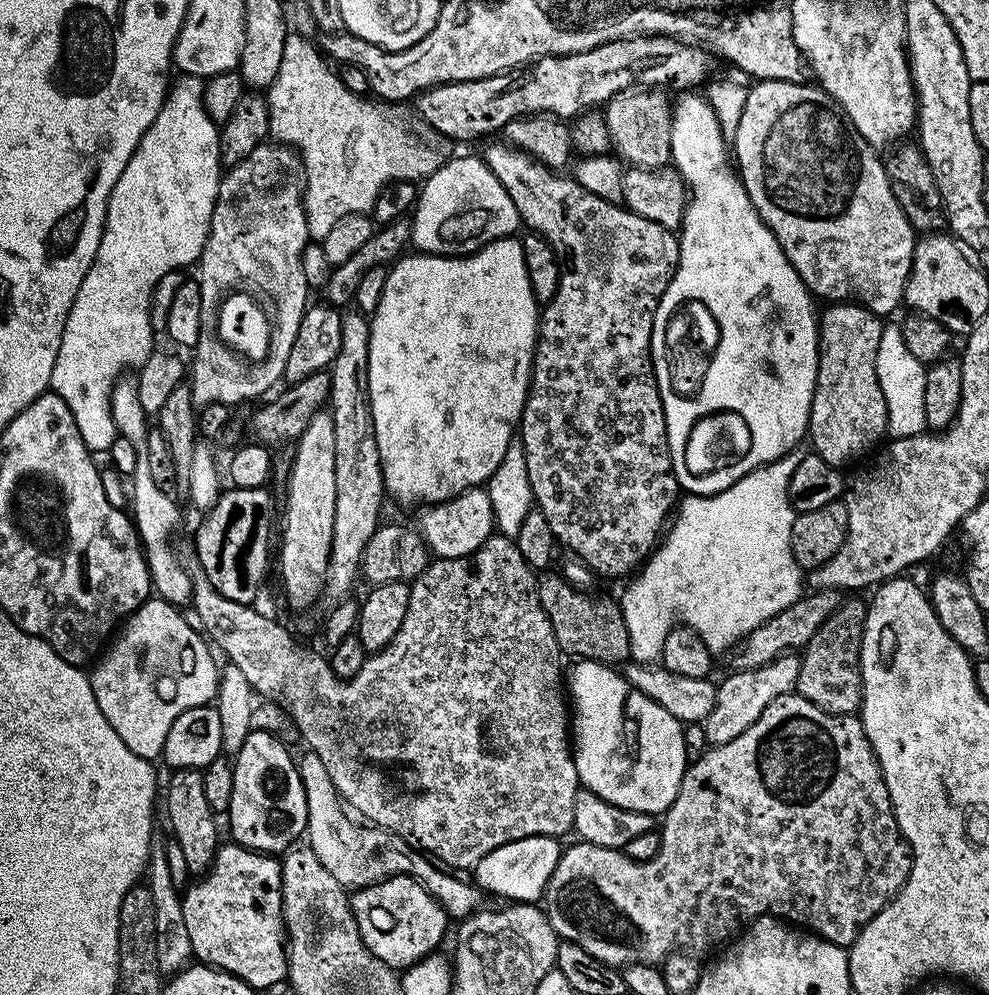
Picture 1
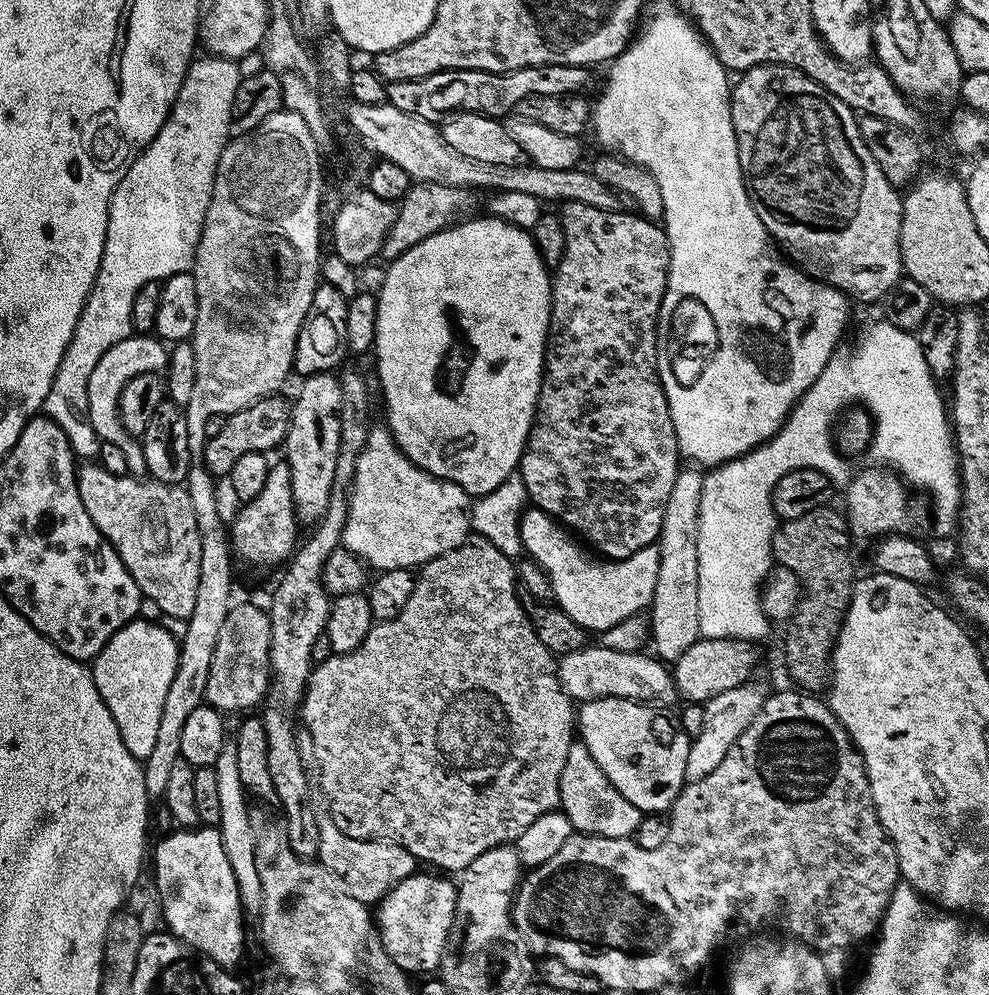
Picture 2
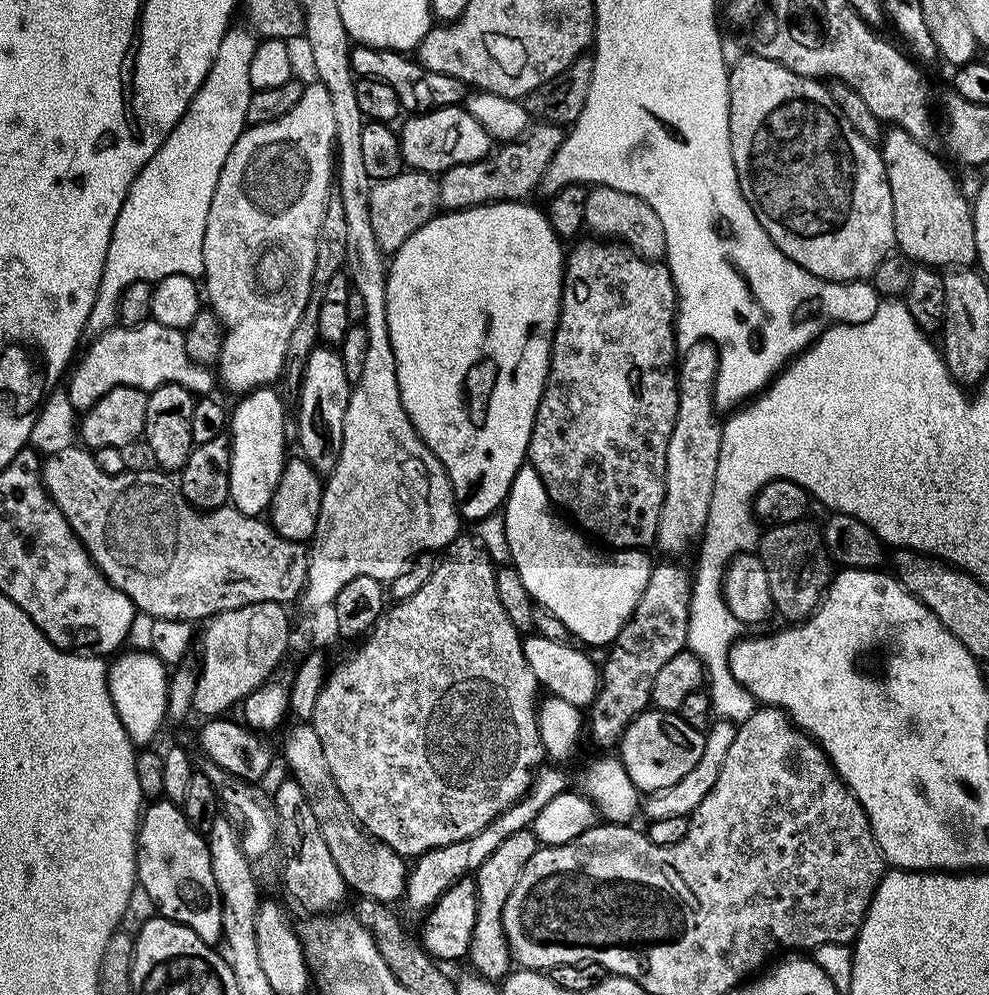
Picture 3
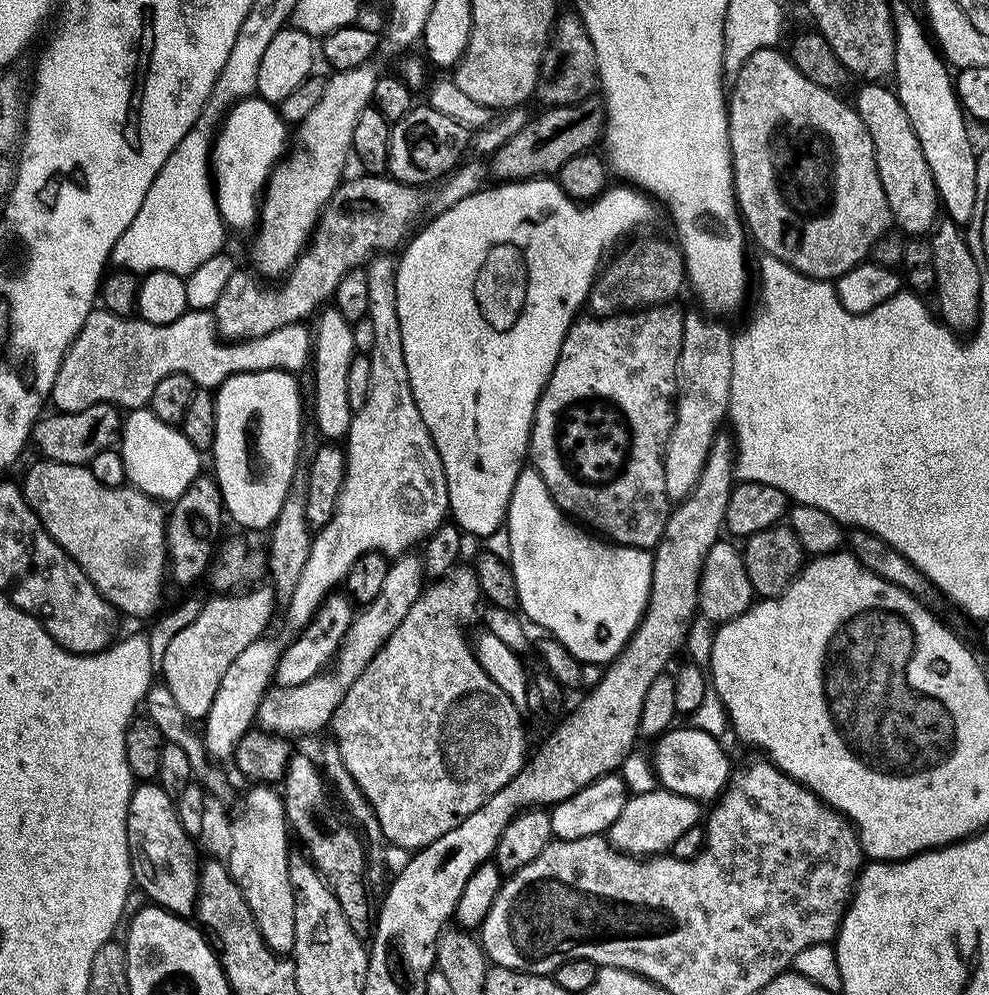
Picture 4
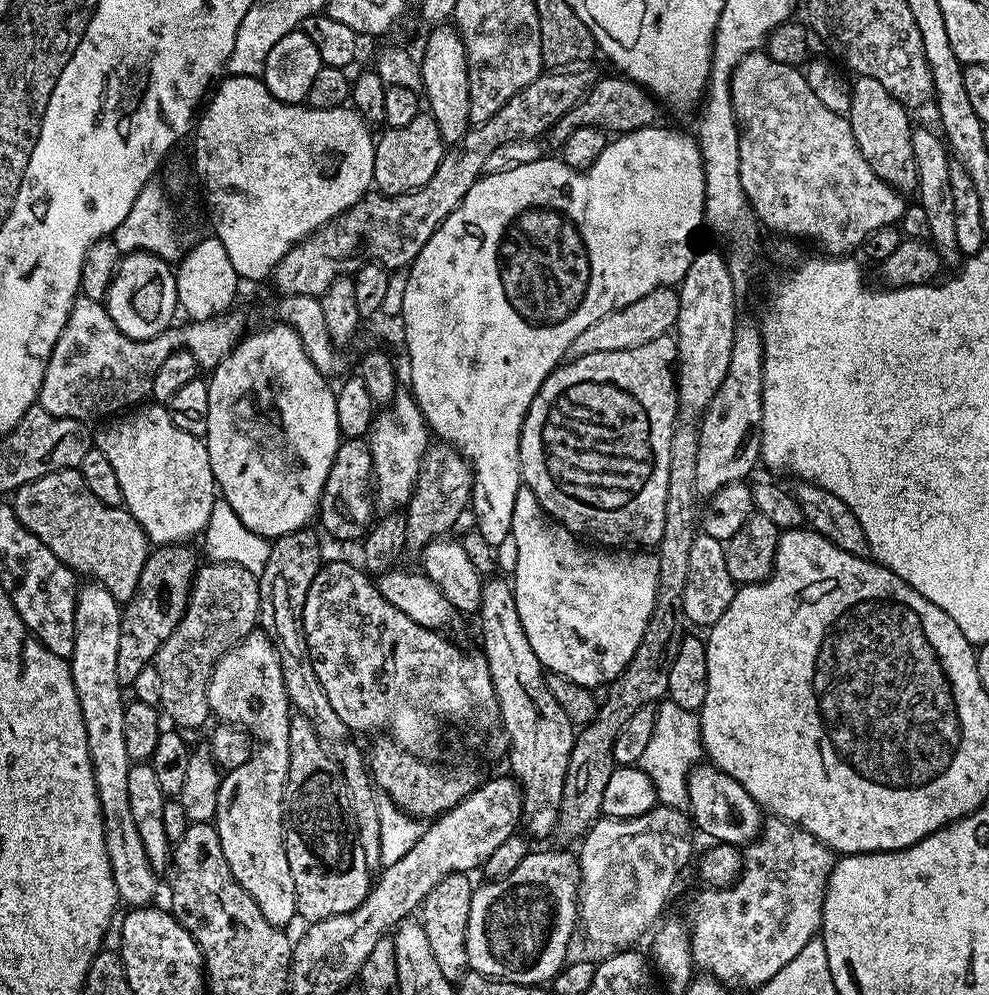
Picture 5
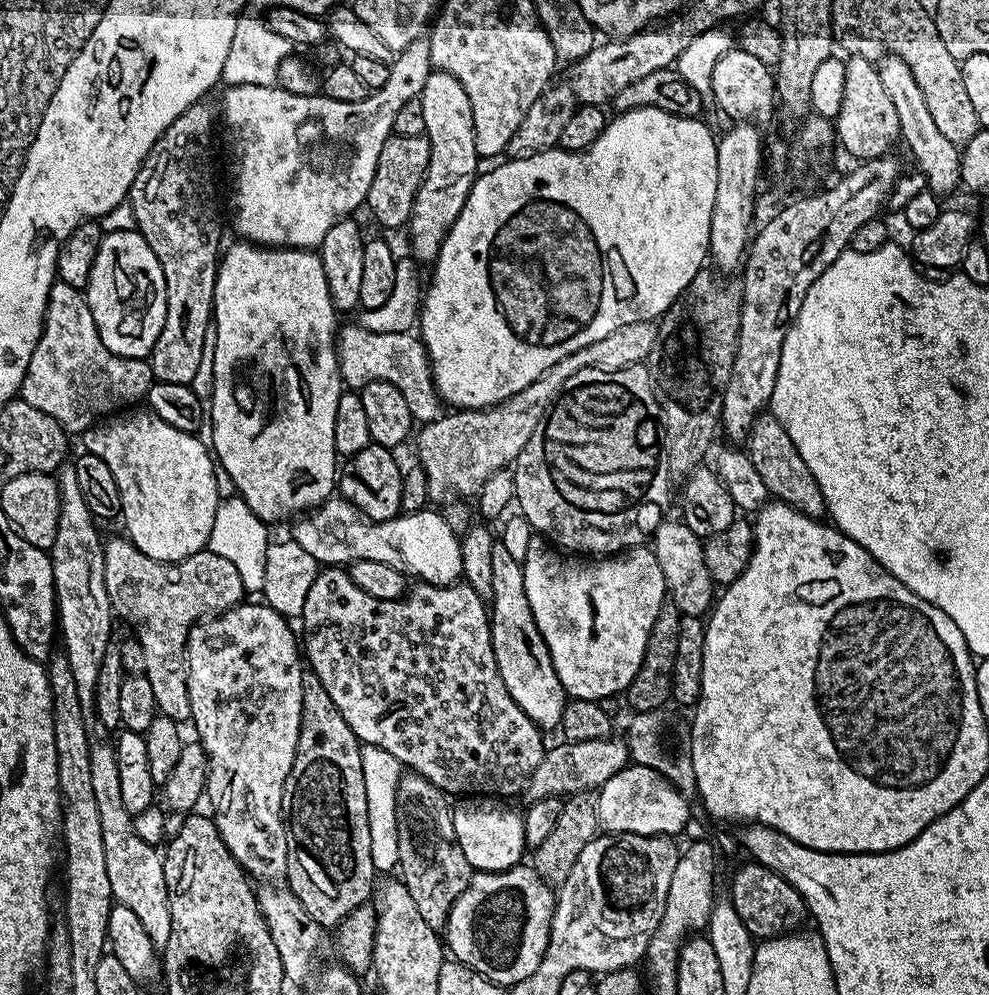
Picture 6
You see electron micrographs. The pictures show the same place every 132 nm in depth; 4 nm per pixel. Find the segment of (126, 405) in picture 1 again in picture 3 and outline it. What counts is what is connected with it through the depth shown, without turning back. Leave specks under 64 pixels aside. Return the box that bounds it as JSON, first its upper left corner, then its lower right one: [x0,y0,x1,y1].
[67,322,194,414]

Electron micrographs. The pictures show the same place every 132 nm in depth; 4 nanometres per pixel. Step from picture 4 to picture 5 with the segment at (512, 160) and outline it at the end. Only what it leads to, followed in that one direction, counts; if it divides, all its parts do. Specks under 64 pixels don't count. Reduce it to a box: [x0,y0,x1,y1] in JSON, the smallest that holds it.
[546,75,661,145]

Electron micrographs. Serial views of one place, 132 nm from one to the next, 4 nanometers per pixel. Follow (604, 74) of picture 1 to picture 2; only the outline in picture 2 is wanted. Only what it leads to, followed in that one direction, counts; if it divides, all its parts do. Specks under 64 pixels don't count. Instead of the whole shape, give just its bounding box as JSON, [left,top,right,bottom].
[387,64,588,121]

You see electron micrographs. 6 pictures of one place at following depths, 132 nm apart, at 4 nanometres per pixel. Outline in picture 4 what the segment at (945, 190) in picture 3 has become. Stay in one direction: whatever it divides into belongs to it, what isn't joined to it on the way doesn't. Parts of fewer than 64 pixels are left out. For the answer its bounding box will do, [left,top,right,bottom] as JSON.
[854,82,942,238]

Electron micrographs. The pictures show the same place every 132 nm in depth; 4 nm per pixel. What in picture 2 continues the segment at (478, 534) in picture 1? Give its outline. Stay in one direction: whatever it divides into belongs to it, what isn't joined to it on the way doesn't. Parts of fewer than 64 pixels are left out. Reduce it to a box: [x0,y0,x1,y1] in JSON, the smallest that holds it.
[342,427,470,570]

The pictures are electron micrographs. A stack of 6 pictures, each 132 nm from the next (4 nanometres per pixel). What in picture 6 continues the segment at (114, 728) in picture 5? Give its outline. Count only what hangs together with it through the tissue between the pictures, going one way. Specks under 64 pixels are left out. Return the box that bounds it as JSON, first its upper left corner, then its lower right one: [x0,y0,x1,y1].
[50,467,170,946]

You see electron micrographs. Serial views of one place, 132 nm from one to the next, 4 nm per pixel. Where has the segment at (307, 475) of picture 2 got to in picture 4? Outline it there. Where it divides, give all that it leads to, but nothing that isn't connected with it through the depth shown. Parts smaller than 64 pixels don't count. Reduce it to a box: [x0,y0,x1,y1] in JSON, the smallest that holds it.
[310,306,358,442]

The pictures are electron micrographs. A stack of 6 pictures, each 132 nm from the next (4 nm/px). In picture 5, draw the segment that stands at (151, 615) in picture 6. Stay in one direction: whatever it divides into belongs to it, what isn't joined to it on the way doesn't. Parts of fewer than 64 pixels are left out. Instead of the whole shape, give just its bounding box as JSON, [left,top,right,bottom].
[154,562,260,730]

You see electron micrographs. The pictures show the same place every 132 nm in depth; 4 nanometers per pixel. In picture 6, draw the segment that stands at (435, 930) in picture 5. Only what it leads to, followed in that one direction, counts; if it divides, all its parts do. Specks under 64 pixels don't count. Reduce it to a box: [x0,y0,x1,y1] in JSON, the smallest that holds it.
[396,770,474,930]

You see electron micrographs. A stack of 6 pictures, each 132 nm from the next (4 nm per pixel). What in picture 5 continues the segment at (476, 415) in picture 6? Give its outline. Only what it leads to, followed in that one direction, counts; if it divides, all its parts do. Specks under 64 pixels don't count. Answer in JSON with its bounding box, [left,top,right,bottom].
[404,287,680,553]

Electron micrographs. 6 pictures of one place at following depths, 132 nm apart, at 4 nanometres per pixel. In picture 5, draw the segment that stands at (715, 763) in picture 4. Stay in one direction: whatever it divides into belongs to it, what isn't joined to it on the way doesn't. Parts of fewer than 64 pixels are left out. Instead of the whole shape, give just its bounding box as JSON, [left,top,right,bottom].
[687,762,762,846]

